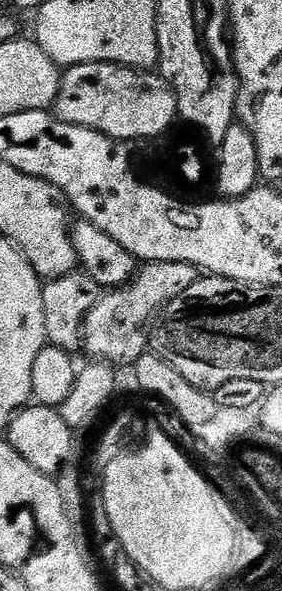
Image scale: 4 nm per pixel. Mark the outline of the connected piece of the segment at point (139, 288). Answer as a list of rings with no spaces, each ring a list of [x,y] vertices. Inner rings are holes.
[[[144,263],[124,286],[105,290],[94,309],[90,309],[84,322],[83,350],[88,350],[92,354],[89,356],[96,361],[104,360],[113,365],[135,364],[149,350],[150,335],[145,328],[149,326],[150,320],[160,314],[165,303],[186,293],[186,289],[190,289],[197,278],[197,267],[189,263]],[[143,327],[144,331],[140,331]]]

